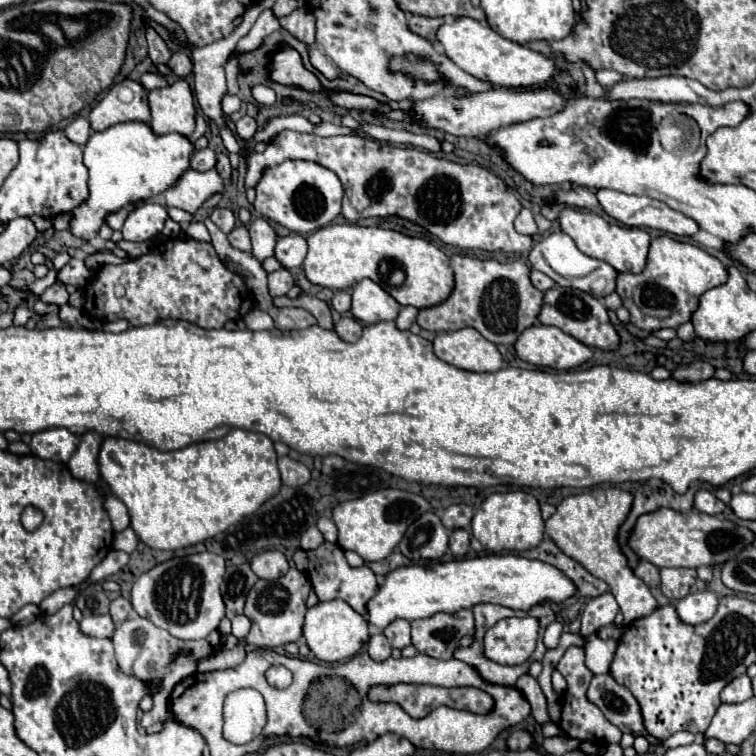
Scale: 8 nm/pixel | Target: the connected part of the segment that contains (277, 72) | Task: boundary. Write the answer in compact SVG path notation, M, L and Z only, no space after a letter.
M282 46L276 54L272 54L270 78L274 82L288 84L288 86L300 86L304 90L314 90L314 92L320 90L318 78L302 66L300 54L290 46Z

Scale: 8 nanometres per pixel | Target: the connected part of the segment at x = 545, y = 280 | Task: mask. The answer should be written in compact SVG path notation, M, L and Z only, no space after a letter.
M532 270L530 280L532 280L532 284L534 284L538 290L542 290L542 292L546 292L546 290L550 290L550 288L556 286L556 282L554 282L552 278L548 278L546 274L542 274L542 272L538 272L538 270Z

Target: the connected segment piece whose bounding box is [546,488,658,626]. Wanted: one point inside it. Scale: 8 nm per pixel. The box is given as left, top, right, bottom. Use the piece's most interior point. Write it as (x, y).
(584, 528)

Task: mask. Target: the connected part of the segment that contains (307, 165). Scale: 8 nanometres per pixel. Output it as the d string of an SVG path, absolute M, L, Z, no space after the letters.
M286 160L264 172L256 186L254 210L290 232L306 234L330 224L342 212L342 194L342 184L332 170L308 160Z

